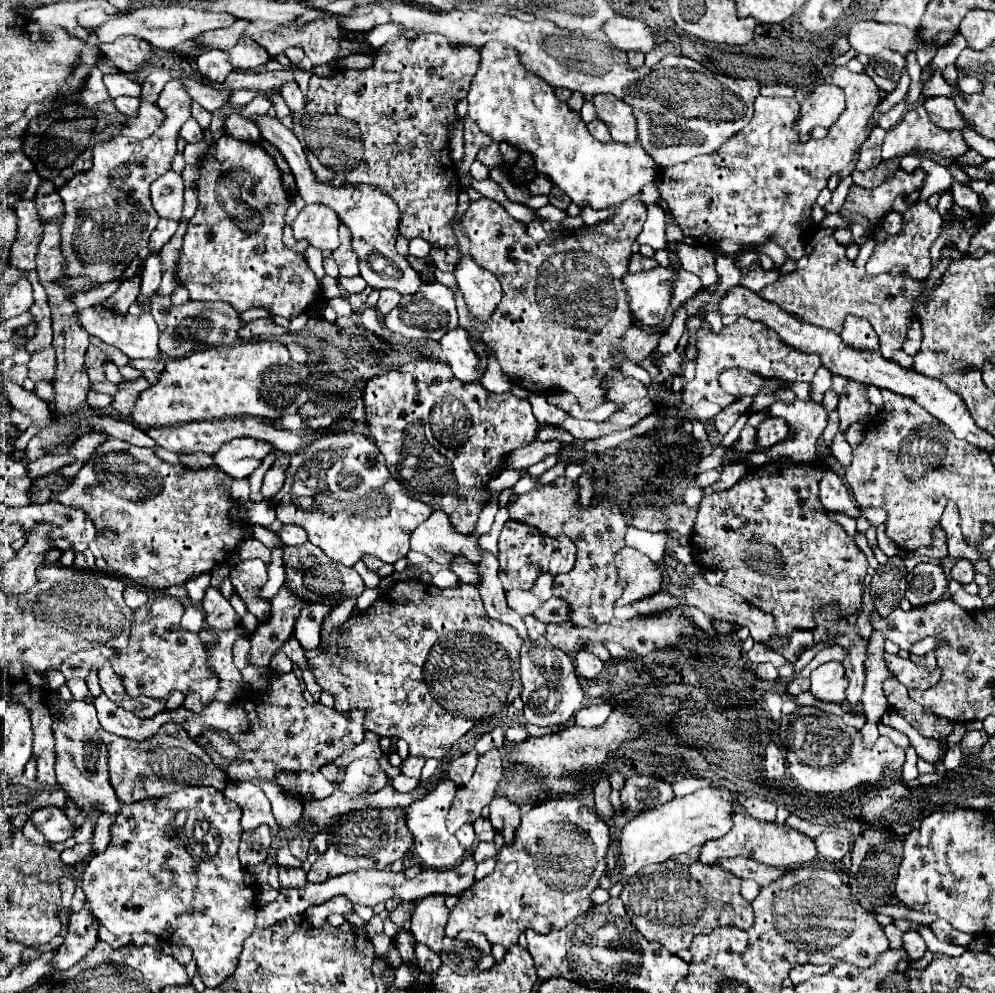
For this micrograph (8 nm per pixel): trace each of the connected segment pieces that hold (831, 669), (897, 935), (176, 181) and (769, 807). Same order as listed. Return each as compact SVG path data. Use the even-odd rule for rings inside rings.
M826 662L810 674L810 692L818 700L844 702L846 700L846 674L840 662Z
M890 924L890 926L884 926L884 932L888 936L888 942L890 942L890 948L902 948L902 932Z
M168 170L158 180L154 180L154 184L152 184L152 204L158 212L158 216L178 222L180 216L182 216L182 204L184 204L182 194L184 194L184 184L182 184L180 174Z
M748 798L744 802L744 808L752 818L766 820L766 822L776 820L776 804L772 804L772 802L766 802L766 800L760 800L760 798Z

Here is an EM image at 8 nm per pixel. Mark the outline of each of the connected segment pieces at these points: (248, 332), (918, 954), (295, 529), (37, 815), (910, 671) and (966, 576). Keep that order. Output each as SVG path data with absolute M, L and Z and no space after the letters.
M260 318L244 325L239 331L241 340L250 340L253 336L273 336L280 337L286 335L288 329L274 322L272 319Z
M908 930L904 932L904 950L908 952L910 960L918 960L924 956L926 952L926 944L922 940L922 936L916 930Z
M284 524L276 534L278 534L278 536L284 540L284 544L288 544L288 546L296 546L296 544L302 544L302 542L308 540L304 528L302 528L302 526L294 526L294 524Z
M46 806L40 810L32 812L32 822L36 824L36 828L44 834L46 842L64 842L68 838L74 836L74 832L78 830L66 816L64 810L56 808L56 806Z
M884 652L886 666L894 678L898 678L900 684L904 684L908 690L918 688L918 690L928 690L940 680L940 668L936 672L926 672L922 666L916 666L910 658L902 660L896 654Z
M958 560L956 564L954 564L954 568L952 568L952 578L956 580L956 582L960 582L960 584L968 584L968 582L972 582L974 580L974 566L972 566L972 562L970 560Z

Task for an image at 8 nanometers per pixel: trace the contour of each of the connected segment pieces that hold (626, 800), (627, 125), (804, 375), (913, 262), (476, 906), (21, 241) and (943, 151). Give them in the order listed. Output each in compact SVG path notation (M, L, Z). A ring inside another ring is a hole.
M640 774L626 778L626 786L620 792L624 810L632 810L632 812L656 808L658 804L664 804L672 798L674 794L672 794L670 784L662 782L660 778L640 776Z
M594 94L592 104L594 104L598 120L602 120L608 126L616 142L626 142L626 144L638 142L636 120L632 116L632 108L626 102L610 94Z
M740 316L734 324L724 326L718 334L712 332L710 324L702 324L698 328L698 340L696 340L696 378L692 382L688 382L682 388L682 396L688 404L696 404L698 398L706 398L710 402L718 402L724 404L724 392L718 384L718 376L734 366L742 366L746 370L758 372L766 378L770 376L782 376L788 382L810 382L814 378L814 372L820 366L820 358L816 354L804 354L804 352L796 352L794 348L786 346L780 342L780 336L766 328L762 322L754 322L746 316Z
M924 200L910 202L908 208L902 212L902 216L904 216L902 232L896 236L888 236L882 244L876 244L872 256L868 258L866 270L870 274L886 272L892 276L910 276L912 280L924 280L932 270L930 246L940 236L940 232L944 228L944 218L940 216L938 210L930 208L930 204Z
M552 798L552 800L546 800L538 806L534 806L530 812L526 812L522 816L520 826L516 828L514 844L502 848L494 872L488 874L486 878L478 880L466 892L462 892L456 908L450 912L446 934L456 936L458 932L472 928L472 930L486 934L490 944L500 944L508 950L514 944L518 944L518 936L528 928L532 928L534 932L542 932L542 934L566 928L568 922L586 914L594 906L590 894L598 886L598 880L606 874L608 846L610 846L608 824L582 802ZM556 822L566 822L566 824L572 822L570 826L574 826L574 828L564 830L566 824L556 824Z
M28 200L26 204L18 204L18 238L12 246L12 258L10 264L30 272L34 270L34 256L38 252L38 244L42 240L42 220L38 220L36 204L34 200Z
M922 104L912 106L904 114L902 122L898 122L894 128L890 128L886 132L886 138L884 138L884 144L882 144L882 162L888 162L888 160L900 156L904 150L912 150L912 148L928 150L928 152L934 152L934 154L944 156L944 158L958 158L958 156L968 152L968 144L964 142L960 132L946 132L946 130L938 128L934 122L930 122Z

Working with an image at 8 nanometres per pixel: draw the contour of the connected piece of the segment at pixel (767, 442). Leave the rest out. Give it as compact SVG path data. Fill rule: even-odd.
M768 418L768 420L764 420L756 428L756 434L758 434L758 444L764 446L764 448L770 448L770 446L774 446L778 442L784 442L784 440L792 438L790 424L784 418Z

